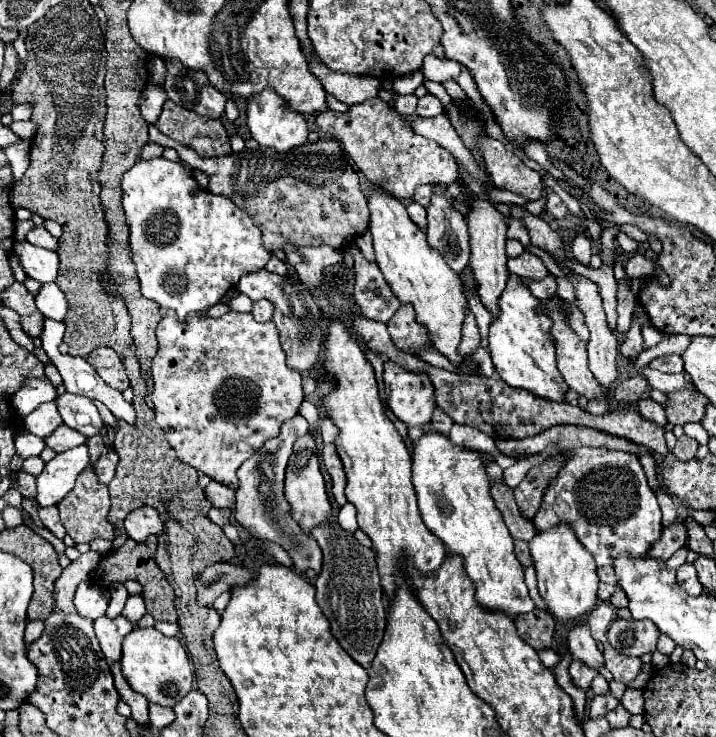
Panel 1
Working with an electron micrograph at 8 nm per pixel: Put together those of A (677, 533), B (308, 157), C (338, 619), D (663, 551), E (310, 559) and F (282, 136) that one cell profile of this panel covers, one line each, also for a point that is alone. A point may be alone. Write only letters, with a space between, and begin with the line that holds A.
A D
B
C
E
F

